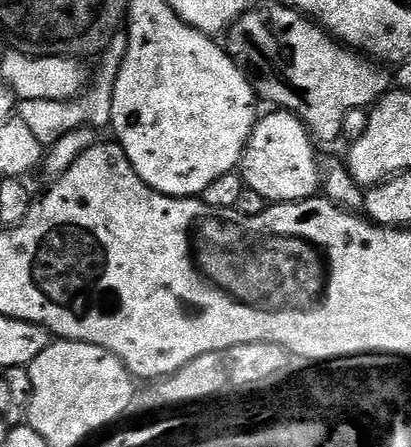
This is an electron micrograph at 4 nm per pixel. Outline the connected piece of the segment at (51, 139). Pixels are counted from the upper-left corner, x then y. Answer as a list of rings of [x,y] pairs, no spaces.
[[[119,31],[112,39],[112,43],[101,54],[100,62],[102,66],[98,69],[98,74],[92,77],[94,86],[87,88],[73,103],[65,101],[52,101],[50,99],[28,99],[19,100],[16,105],[16,117],[23,121],[25,126],[32,131],[33,137],[44,147],[54,145],[64,135],[74,133],[77,129],[107,128],[110,125],[110,116],[112,115],[112,95],[114,94],[114,84],[118,78],[118,72],[122,66],[122,60],[126,54],[126,35]]]

